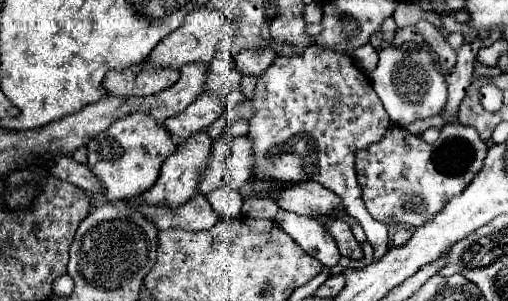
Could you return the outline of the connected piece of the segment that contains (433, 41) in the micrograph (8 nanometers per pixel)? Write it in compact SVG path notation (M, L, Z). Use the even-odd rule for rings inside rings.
M421 20L421 22L417 22L417 30L425 36L425 40L427 40L427 44L433 48L433 52L437 54L437 62L439 62L439 66L441 66L441 70L443 72L449 72L451 68L455 68L455 50L447 44L447 40L441 36L441 32L433 26L433 24L429 24L427 20Z

